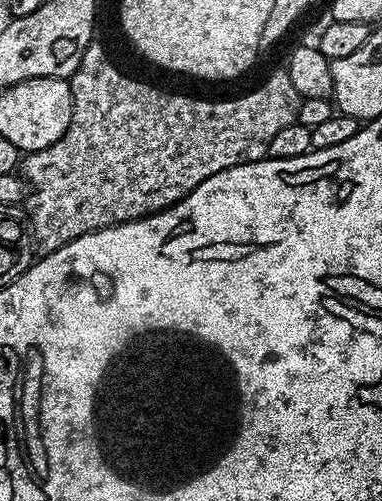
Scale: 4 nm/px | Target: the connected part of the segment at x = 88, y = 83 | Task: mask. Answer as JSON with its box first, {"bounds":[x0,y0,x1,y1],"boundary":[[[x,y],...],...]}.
{"bounds":[23,43,301,254],"boundary":[[[94,43],[83,51],[83,59],[80,67],[75,70],[73,76],[68,78],[73,96],[73,110],[71,111],[71,123],[67,131],[51,147],[40,149],[28,154],[23,161],[25,173],[23,180],[27,186],[27,202],[29,201],[29,221],[33,224],[32,240],[35,242],[35,249],[38,254],[53,253],[59,247],[71,243],[88,233],[94,233],[100,229],[106,229],[112,225],[122,225],[128,221],[138,221],[141,217],[150,217],[152,213],[162,213],[175,203],[179,203],[188,193],[195,191],[203,179],[211,179],[211,175],[219,175],[219,171],[227,171],[231,167],[246,165],[252,161],[264,161],[269,157],[269,144],[281,128],[294,124],[297,119],[297,112],[301,106],[301,97],[291,84],[291,79],[285,74],[284,68],[277,67],[277,70],[262,83],[258,89],[245,93],[242,97],[233,97],[230,101],[204,101],[201,97],[188,97],[185,93],[168,93],[165,89],[156,89],[145,81],[136,81],[125,73],[120,73],[113,66],[111,58],[105,54],[105,49],[100,43]]]}

